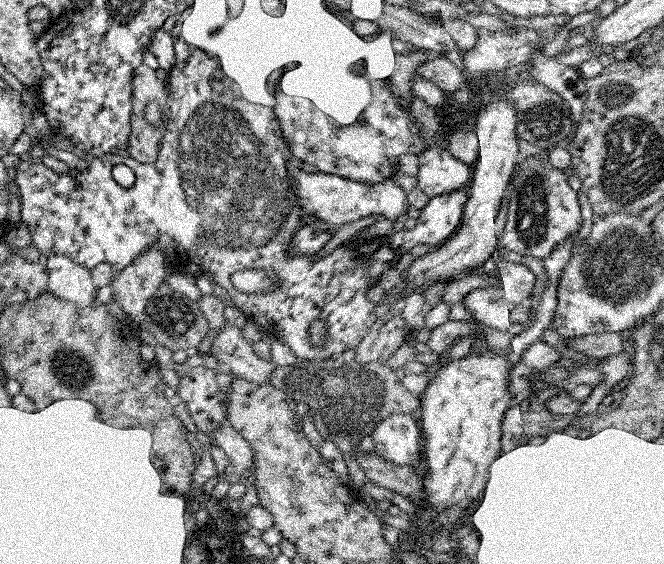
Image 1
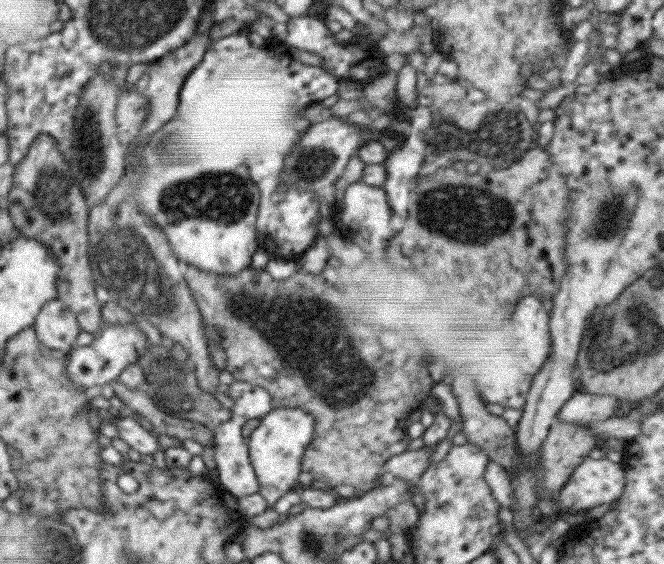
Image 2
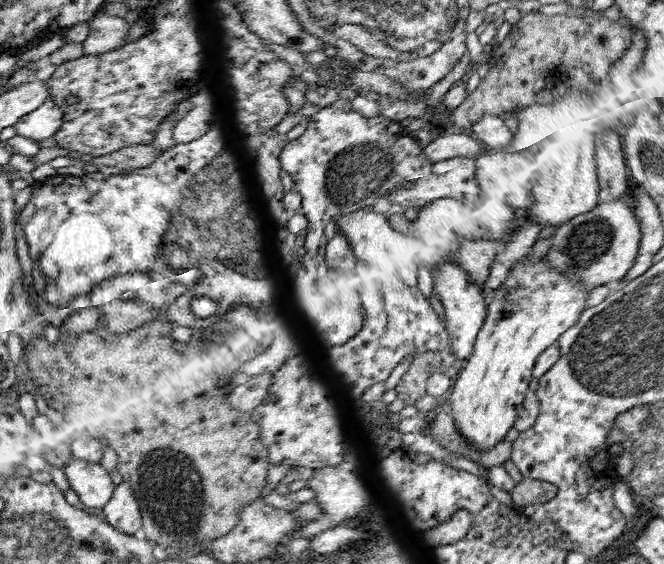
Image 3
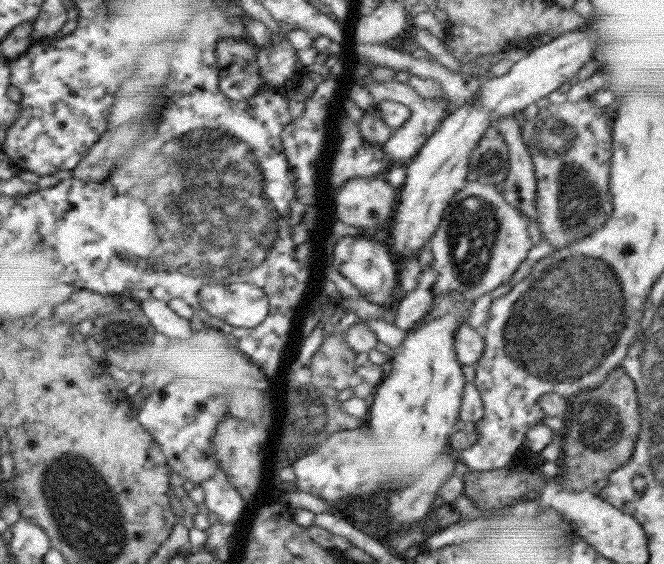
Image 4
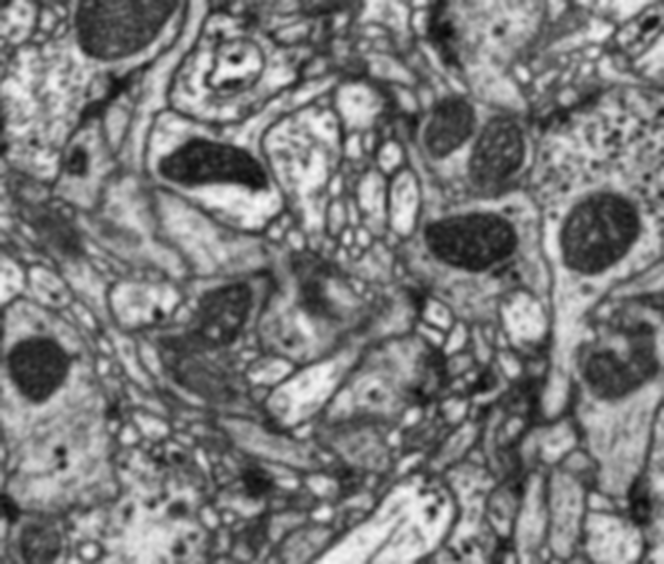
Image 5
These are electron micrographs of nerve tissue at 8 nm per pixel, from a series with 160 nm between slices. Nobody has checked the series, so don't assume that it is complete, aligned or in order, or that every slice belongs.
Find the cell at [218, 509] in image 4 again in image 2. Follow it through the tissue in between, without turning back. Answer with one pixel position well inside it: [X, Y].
[134, 432]

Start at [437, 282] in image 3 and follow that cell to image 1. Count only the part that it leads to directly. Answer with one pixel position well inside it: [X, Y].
[438, 221]

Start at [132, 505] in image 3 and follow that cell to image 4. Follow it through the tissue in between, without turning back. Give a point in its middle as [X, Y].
[30, 545]

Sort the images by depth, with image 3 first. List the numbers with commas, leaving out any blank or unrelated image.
3, 4, 1, 5, 2

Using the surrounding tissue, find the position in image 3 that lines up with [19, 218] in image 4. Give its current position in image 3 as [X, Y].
[55, 194]

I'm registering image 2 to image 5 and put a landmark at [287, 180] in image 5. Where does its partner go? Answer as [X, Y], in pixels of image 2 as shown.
[275, 204]

